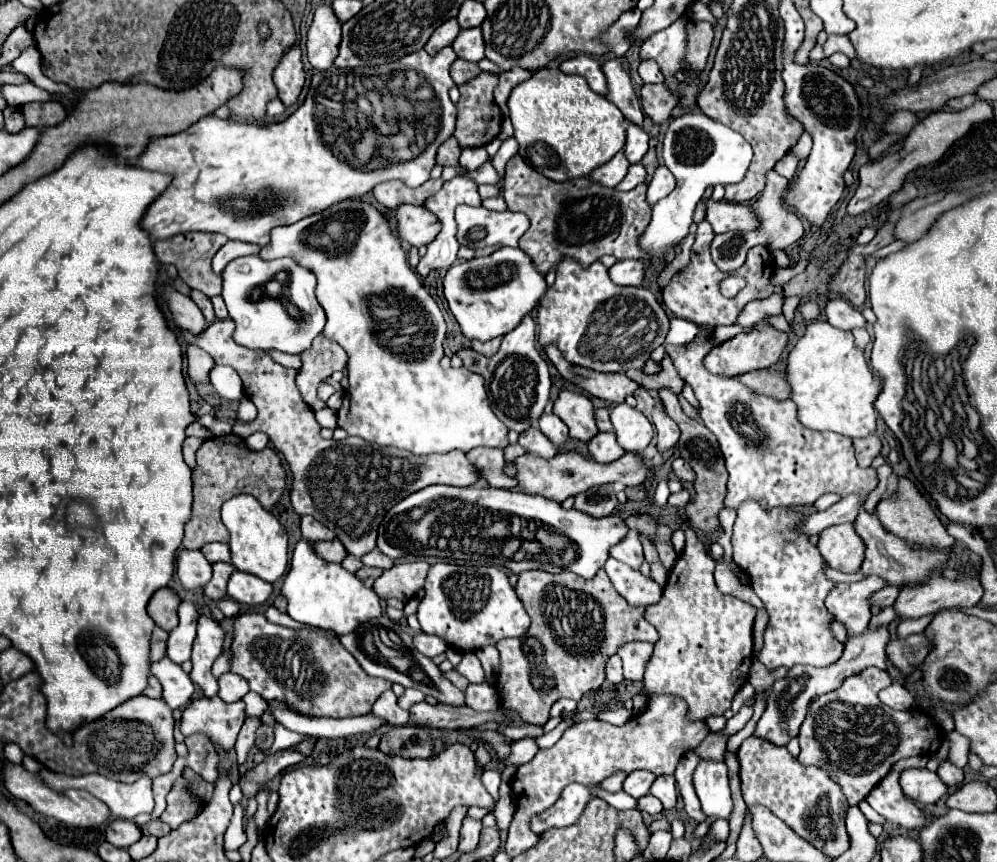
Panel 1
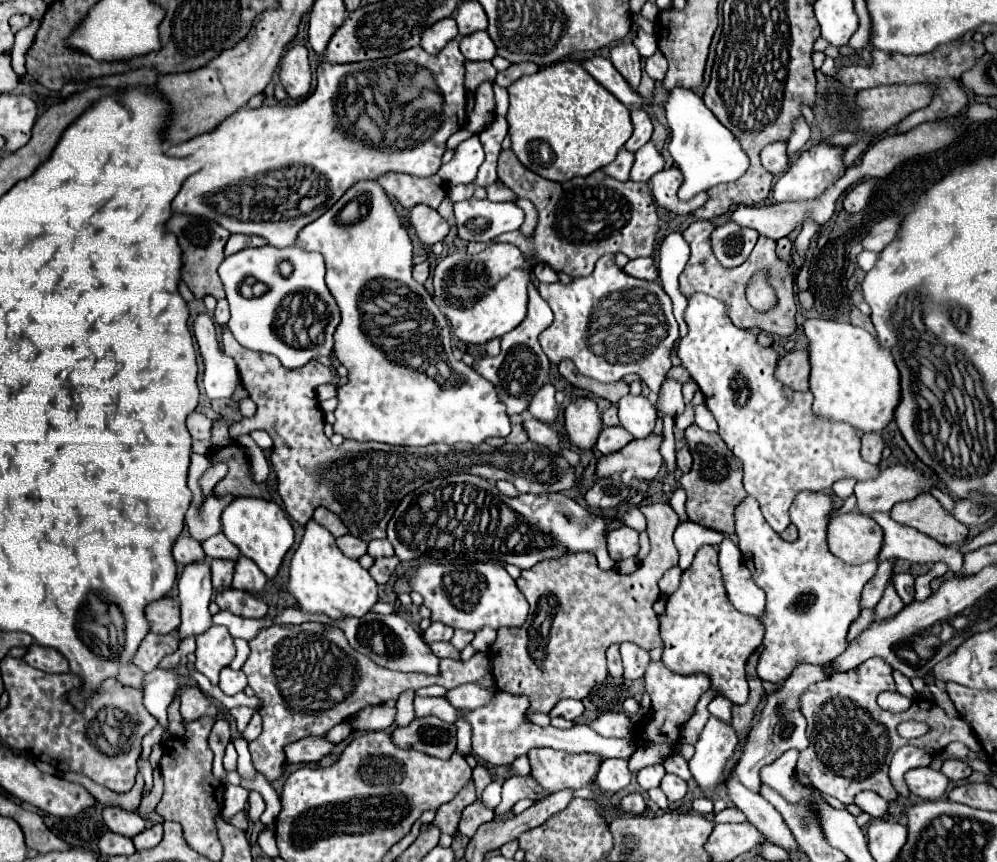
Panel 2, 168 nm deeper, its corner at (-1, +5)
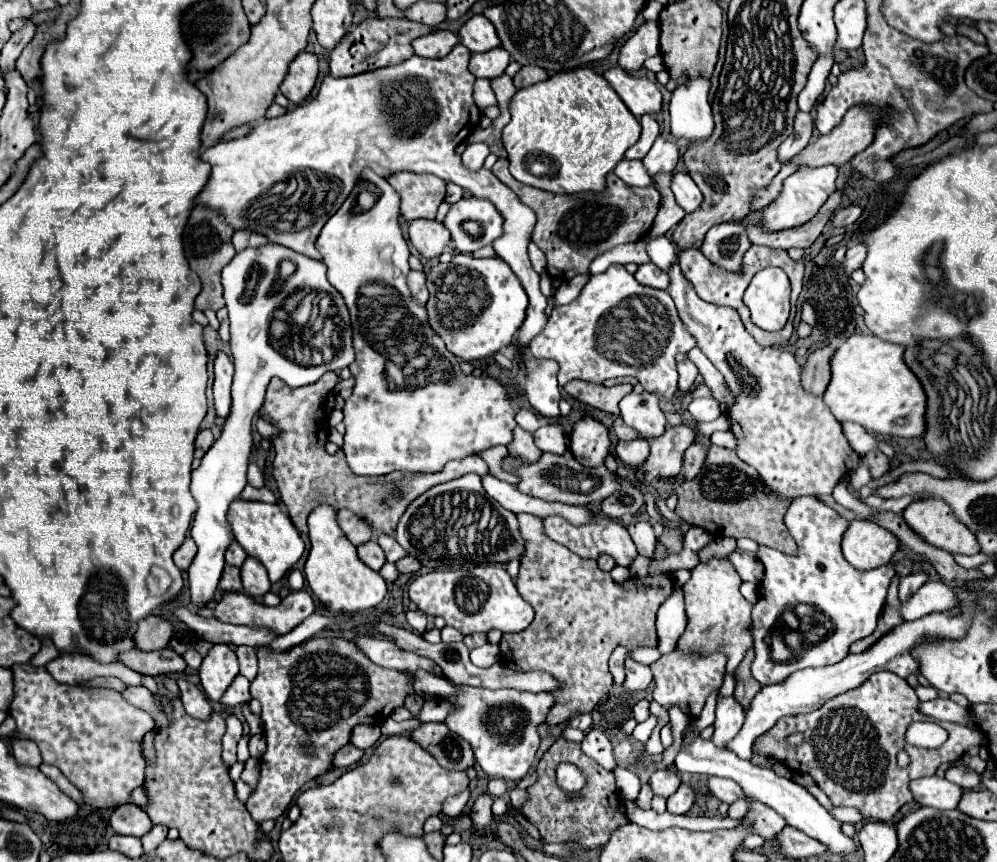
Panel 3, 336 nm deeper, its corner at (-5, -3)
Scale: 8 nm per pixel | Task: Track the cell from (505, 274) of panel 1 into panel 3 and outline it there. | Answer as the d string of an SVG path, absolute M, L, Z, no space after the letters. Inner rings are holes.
M455 254L451 262L433 264L427 270L427 290L429 290L429 300L425 308L429 316L429 326L443 338L447 350L465 362L489 358L503 346L509 346L525 320L527 294L517 276L513 276L511 268L499 258L479 260L469 254Z

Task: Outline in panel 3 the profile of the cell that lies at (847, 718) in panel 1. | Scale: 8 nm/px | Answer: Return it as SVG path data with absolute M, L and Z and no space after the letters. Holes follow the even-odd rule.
M875 672L869 680L865 680L859 688L849 690L845 694L839 694L831 700L827 700L819 710L809 712L809 714L799 714L799 716L785 716L781 718L773 730L769 730L765 736L757 738L753 744L755 752L761 752L769 758L777 758L779 762L783 762L791 772L795 774L811 774L815 784L829 796L833 806L851 806L857 808L861 812L861 816L865 816L865 820L881 820L887 822L891 820L899 808L907 802L913 800L911 790L909 790L909 782L921 776L933 776L935 770L943 764L943 762L955 762L959 760L967 748L971 744L981 744L981 732L979 730L971 730L967 726L955 724L955 722L939 722L947 732L949 738L947 742L937 748L937 750L927 750L927 748L917 748L905 742L905 732L909 728L911 722L915 720L931 720L929 716L919 712L919 698L915 694L915 690L897 674L893 672ZM793 732L801 732L803 734L803 744L797 748L791 748L789 744L785 744L785 736L793 734ZM905 750L911 758L911 762L905 768L897 766L897 752Z

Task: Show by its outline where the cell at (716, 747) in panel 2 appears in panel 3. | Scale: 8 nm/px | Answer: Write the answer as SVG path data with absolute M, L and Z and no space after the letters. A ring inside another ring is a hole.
M719 696L717 698L717 720L715 720L715 734L713 734L713 742L719 748L725 748L727 742L731 738L735 738L735 734L741 730L745 720L745 708L741 708L741 704L737 704L735 696Z

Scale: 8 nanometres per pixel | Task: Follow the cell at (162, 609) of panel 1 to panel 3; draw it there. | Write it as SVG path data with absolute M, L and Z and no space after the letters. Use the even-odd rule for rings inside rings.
M147 616L145 620L139 620L137 630L133 634L137 650L143 652L167 648L171 638L173 638L173 626L161 616Z

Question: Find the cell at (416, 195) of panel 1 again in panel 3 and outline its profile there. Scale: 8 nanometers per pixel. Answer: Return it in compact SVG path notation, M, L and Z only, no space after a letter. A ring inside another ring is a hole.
M397 172L387 182L401 196L401 216L405 220L435 218L435 212L445 196L445 182L433 174Z

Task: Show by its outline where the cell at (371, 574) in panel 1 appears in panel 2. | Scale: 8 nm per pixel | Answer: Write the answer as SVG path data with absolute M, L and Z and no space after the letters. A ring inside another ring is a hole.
M397 556L377 558L377 560L373 562L373 566L369 568L369 574L373 576L373 580L375 580L377 584L385 584L385 582L391 578L391 574L395 572L397 564L399 564L399 558L397 558Z

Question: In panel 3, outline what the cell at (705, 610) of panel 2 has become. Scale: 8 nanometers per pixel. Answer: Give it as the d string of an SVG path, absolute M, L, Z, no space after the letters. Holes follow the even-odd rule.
M711 558L709 562L701 562L691 570L691 580L683 586L687 628L677 642L677 650L685 654L699 652L703 656L721 650L727 656L727 672L735 672L745 652L753 648L753 638L747 630L753 606L743 598L739 586L741 578L727 558Z

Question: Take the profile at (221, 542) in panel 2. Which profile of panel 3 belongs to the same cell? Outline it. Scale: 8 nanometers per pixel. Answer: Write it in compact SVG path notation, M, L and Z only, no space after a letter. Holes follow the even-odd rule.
M231 542L231 546L229 546L227 552L225 552L227 564L231 564L231 566L241 566L241 564L245 562L245 558L247 558L245 550L243 550L237 542Z

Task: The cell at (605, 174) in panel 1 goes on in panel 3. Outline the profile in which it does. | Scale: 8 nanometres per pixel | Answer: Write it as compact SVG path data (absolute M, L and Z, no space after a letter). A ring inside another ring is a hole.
M623 158L615 166L615 174L629 186L649 186L651 184L651 176L647 174L647 170L645 170L641 160Z

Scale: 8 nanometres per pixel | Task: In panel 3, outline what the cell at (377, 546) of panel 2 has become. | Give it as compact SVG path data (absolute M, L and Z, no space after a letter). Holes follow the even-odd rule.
M379 534L379 536L377 536L377 542L379 542L379 546L383 548L383 552L385 552L385 556L387 556L387 562L397 562L397 560L401 560L403 556L407 556L405 548L395 540L395 536Z

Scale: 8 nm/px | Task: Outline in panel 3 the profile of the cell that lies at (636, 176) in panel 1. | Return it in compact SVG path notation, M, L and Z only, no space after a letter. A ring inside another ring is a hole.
M659 136L655 140L655 144L651 146L649 154L643 158L643 164L647 168L647 172L653 176L655 172L669 172L675 170L679 162L679 148L677 144L665 140L663 136Z

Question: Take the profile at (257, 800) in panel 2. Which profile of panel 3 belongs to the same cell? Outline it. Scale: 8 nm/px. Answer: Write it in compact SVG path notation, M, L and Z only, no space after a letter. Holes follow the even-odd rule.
M311 638L299 646L289 648L287 652L271 652L267 648L257 650L259 656L259 672L251 682L251 696L261 702L261 720L263 720L263 736L267 740L267 752L259 760L259 782L251 792L247 804L249 814L255 822L263 822L267 818L283 816L293 796L301 790L301 786L317 776L323 776L333 766L333 754L337 748L349 742L351 730L357 724L381 724L383 718L403 706L407 694L413 692L413 678L373 664L353 642L343 638Z

